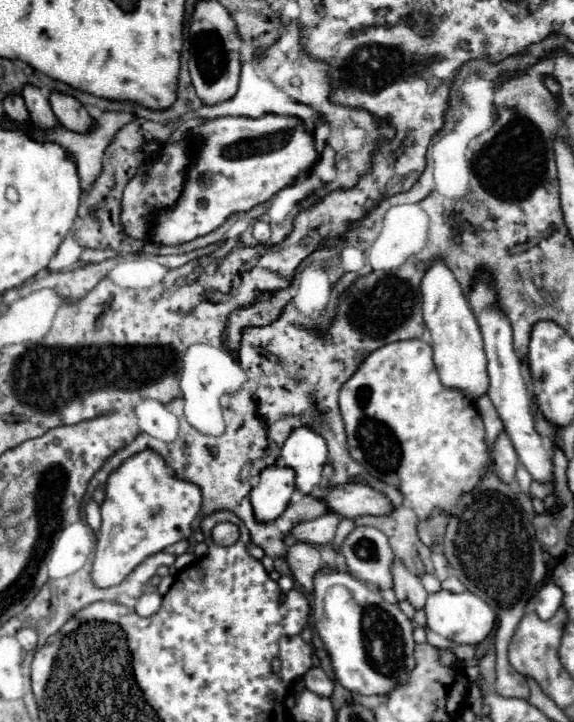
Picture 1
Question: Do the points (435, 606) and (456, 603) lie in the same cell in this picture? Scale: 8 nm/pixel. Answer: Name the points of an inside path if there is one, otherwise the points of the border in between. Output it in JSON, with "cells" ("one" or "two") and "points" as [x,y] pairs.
{"cells":"one","points":[[445,606]]}

